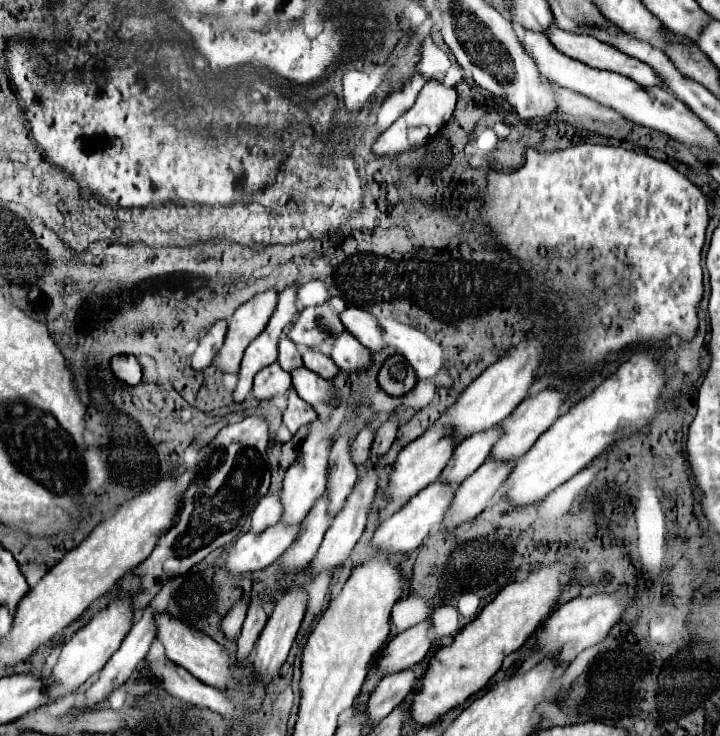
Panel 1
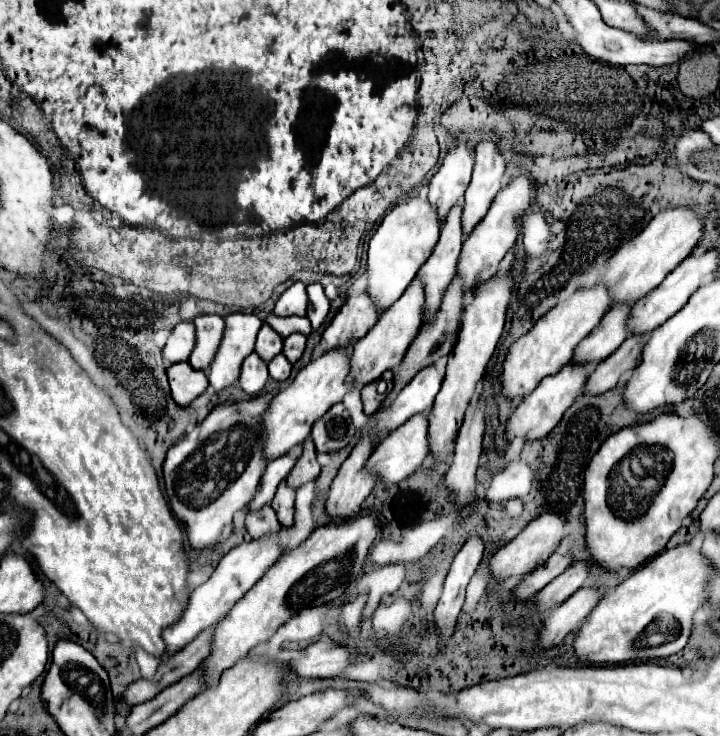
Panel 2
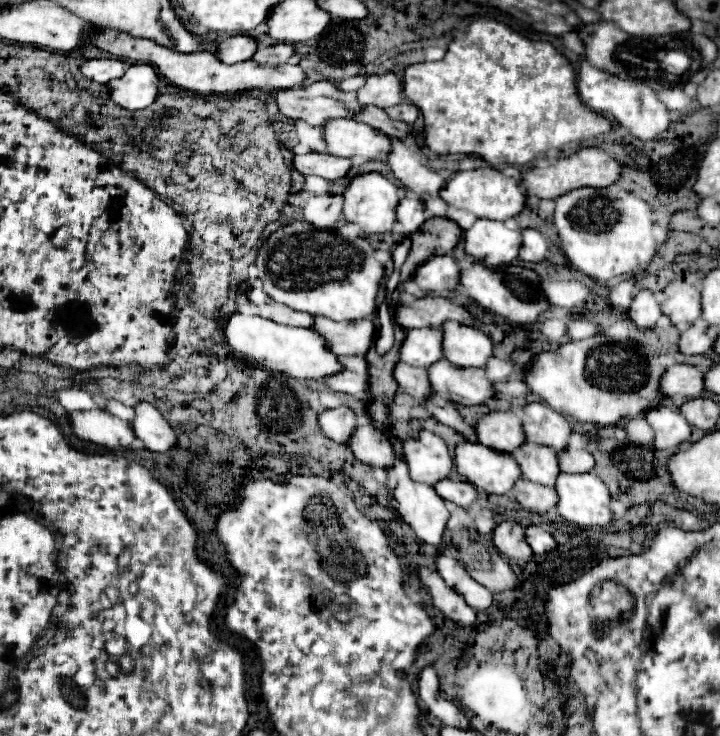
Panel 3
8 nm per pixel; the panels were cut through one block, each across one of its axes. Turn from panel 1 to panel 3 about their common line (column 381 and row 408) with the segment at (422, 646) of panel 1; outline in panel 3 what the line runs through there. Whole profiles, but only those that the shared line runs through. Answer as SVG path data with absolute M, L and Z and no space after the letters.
M658 406L646 414L648 424L654 430L654 448L658 450L670 450L680 448L680 444L686 444L692 436L692 426L684 416L680 416L676 410Z

